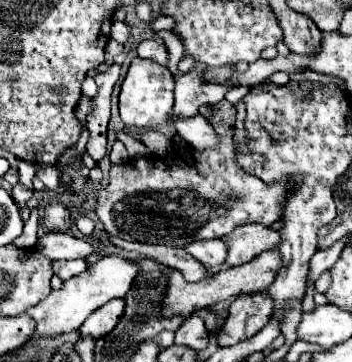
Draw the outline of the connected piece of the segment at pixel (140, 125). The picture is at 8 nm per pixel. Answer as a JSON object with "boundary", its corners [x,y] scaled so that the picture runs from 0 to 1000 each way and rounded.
{"boundary":[[[384,157],[372,169],[372,185],[361,196],[361,213],[349,218],[344,257],[338,257],[338,312],[344,334],[366,351],[389,356],[455,356],[480,323],[491,301],[491,207],[474,185],[406,169]]]}

